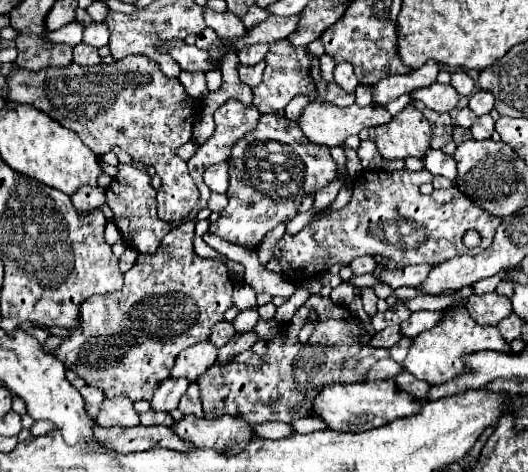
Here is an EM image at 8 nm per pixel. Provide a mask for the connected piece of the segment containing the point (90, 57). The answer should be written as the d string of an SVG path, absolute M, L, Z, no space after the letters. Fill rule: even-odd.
M76 44L72 62L80 64L80 66L96 66L96 64L100 64L100 56L98 56L96 48L90 48L86 44Z

